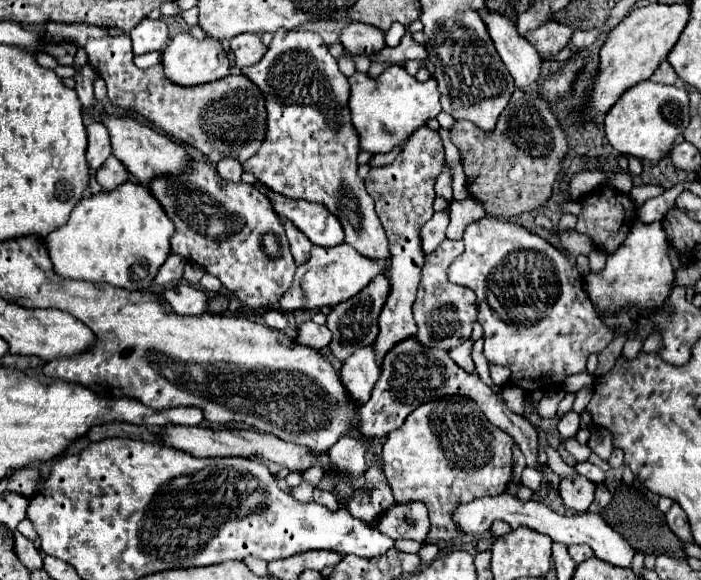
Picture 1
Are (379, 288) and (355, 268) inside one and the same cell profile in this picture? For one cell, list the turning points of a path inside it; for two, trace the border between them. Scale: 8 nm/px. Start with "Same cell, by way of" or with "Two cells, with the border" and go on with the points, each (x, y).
Two cells, with the border (332, 307), (345, 302), (345, 300), (349, 300), (349, 298), (353, 298), (367, 284), (370, 284), (371, 280), (387, 272)

